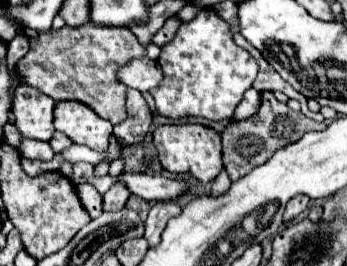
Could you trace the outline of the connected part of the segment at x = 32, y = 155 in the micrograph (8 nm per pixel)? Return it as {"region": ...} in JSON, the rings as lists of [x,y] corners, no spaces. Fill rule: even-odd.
{"region":[[[24,139],[22,145],[18,147],[20,155],[22,157],[28,157],[28,159],[38,159],[38,161],[52,161],[54,159],[54,151],[50,147],[50,143],[44,143],[44,141],[34,141],[34,139]]]}

